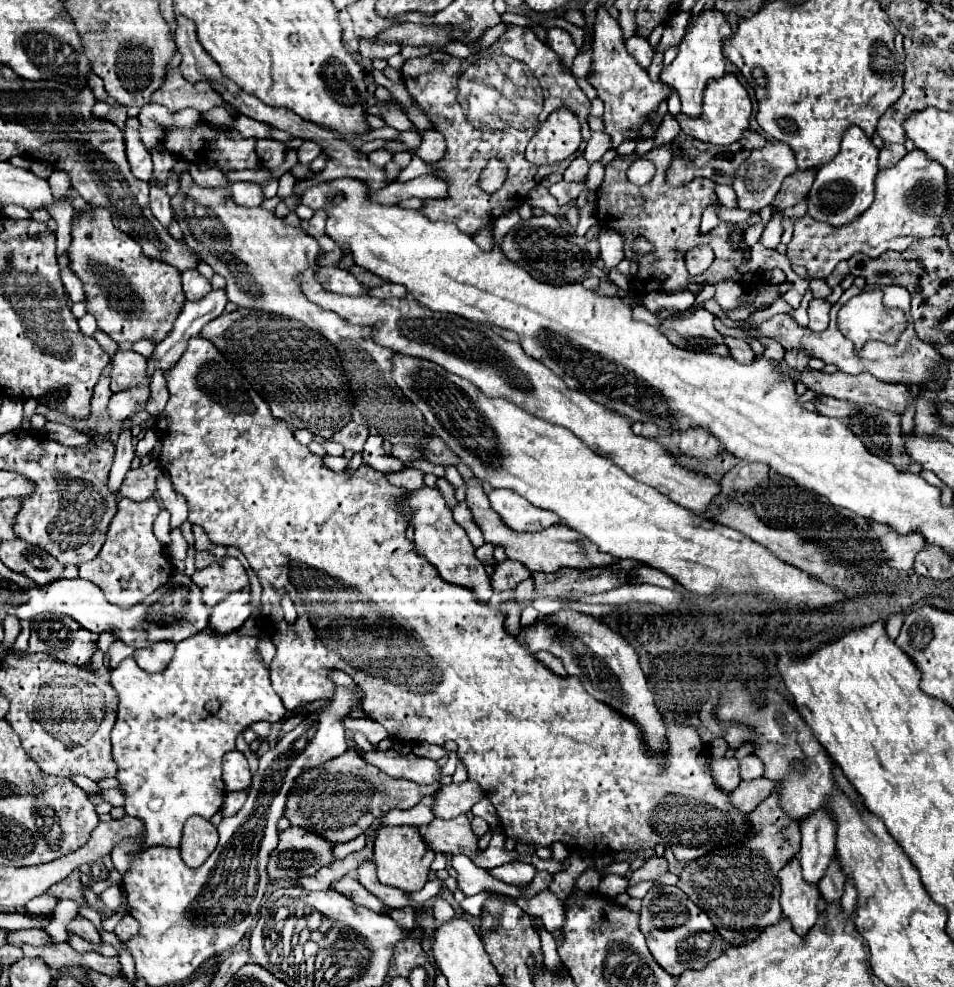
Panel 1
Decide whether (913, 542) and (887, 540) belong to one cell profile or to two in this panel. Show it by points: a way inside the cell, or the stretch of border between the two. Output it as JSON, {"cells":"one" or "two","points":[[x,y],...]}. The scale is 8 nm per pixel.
{"cells":"one","points":[[900,548]]}

